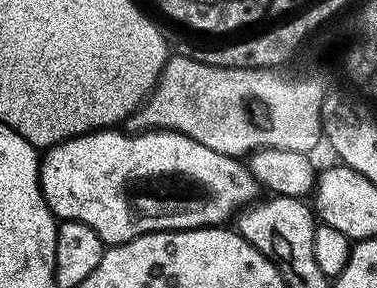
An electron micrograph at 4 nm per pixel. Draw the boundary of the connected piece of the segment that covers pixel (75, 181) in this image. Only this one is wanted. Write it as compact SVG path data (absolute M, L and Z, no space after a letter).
M106 128L94 130L88 134L81 134L77 138L68 138L66 142L59 142L56 146L50 146L44 151L41 158L41 195L45 198L49 210L54 218L71 222L82 222L101 237L106 247L121 246L125 242L135 240L144 234L154 234L164 230L204 230L206 226L221 226L234 217L242 208L254 201L253 190L258 189L257 181L248 165L240 157L220 154L207 145L201 144L191 136L181 134L177 130L148 129L142 133L128 133L121 128Z

